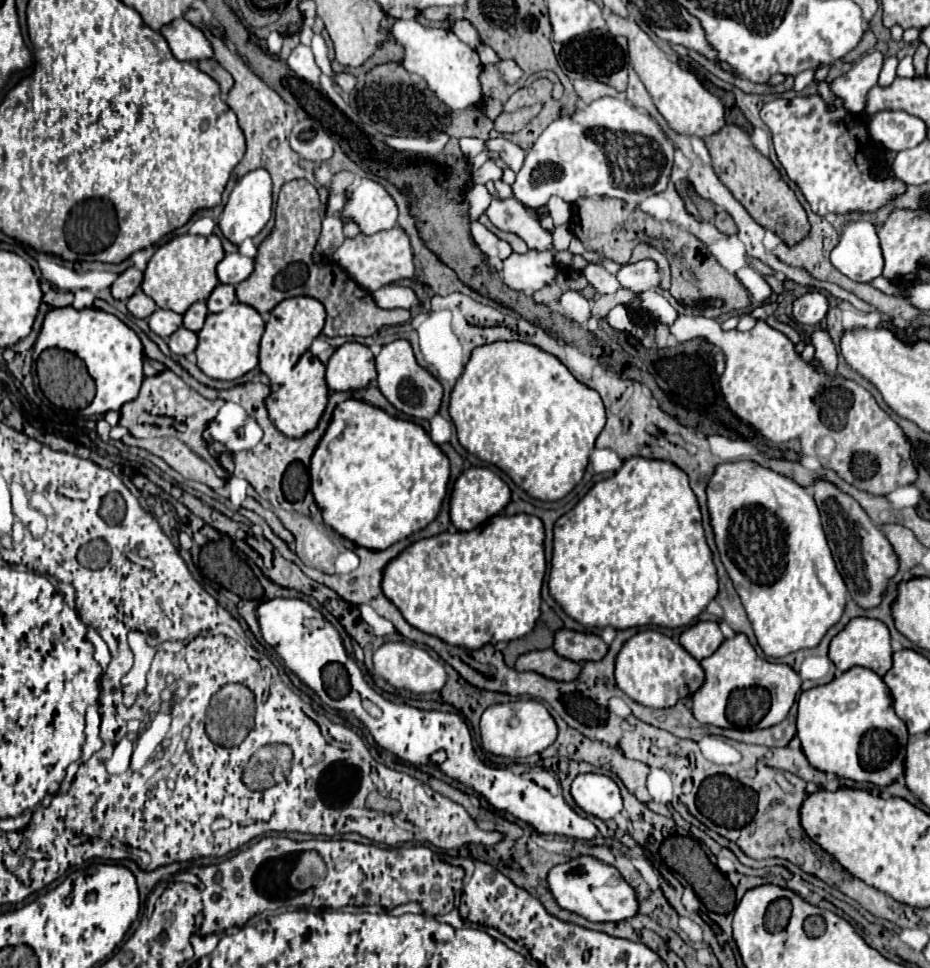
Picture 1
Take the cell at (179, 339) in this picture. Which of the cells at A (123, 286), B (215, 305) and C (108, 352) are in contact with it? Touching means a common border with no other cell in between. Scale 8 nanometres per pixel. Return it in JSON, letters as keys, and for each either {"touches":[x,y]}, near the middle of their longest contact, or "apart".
{"A":"apart","B":"apart","C":"apart"}

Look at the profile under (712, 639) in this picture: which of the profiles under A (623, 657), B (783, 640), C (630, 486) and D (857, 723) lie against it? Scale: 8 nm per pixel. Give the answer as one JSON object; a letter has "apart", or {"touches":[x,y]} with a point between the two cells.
{"A":{"touches":[687,650]},"B":"apart","C":{"touches":[690,624]},"D":"apart"}

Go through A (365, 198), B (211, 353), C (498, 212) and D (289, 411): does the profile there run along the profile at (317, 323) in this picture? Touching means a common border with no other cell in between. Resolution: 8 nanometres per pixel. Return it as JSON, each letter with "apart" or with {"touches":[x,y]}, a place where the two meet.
{"A":"apart","B":{"touches":[259,343]},"C":"apart","D":{"touches":[290,371]}}

